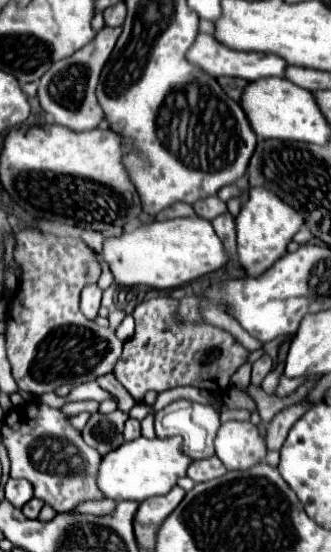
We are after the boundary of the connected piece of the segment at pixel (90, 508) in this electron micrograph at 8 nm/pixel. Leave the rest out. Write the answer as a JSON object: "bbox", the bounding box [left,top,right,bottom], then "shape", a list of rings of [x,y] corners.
{"bbox":[78,500,116,516],"shape":[[[96,500],[96,502],[82,502],[78,506],[78,512],[86,512],[86,514],[96,514],[96,516],[108,516],[114,514],[116,510],[116,502],[114,500]]]}

